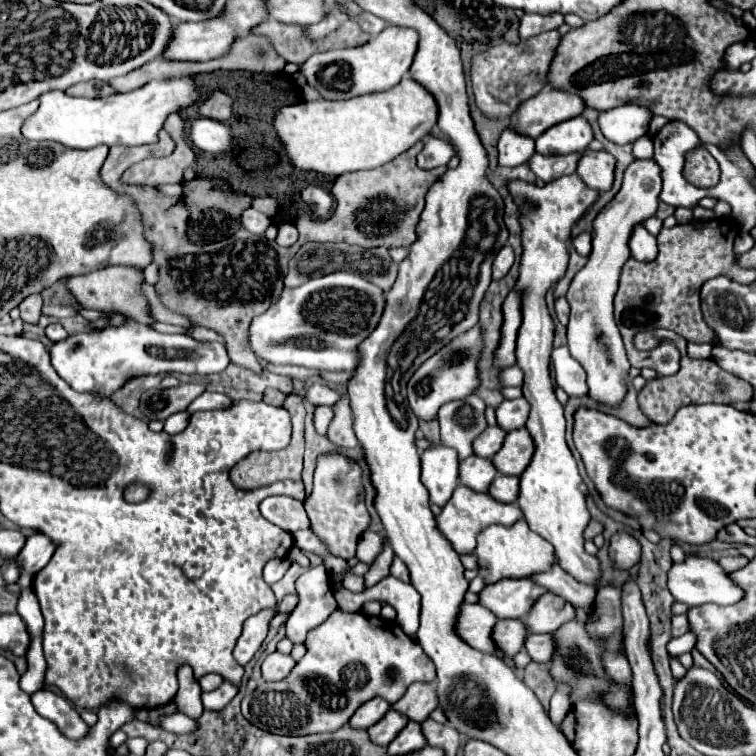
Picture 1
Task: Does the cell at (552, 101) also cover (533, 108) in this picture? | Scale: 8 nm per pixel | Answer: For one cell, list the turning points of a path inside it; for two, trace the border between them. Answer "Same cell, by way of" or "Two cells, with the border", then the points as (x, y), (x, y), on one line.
Same cell, by way of (542, 106)

